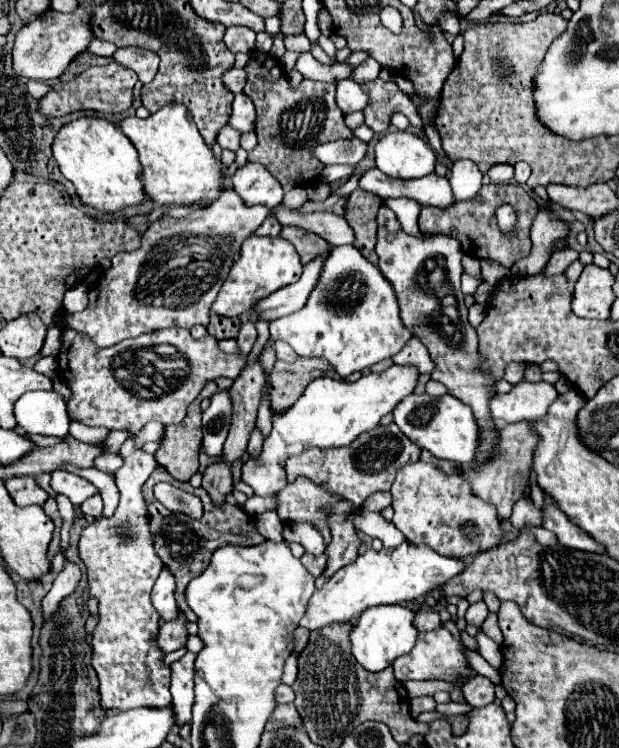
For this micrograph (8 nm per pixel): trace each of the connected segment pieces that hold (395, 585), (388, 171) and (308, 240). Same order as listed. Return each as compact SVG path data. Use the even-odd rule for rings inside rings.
M402 542L398 548L366 550L356 558L356 562L340 568L322 590L316 590L308 602L308 610L300 620L300 626L308 630L322 628L332 622L350 622L360 616L370 606L380 604L400 604L408 600L418 600L426 596L432 588L442 586L446 580L464 572L464 558L440 556L426 544Z
M396 130L380 138L376 144L376 167L390 178L422 178L432 174L436 152L416 134Z
M282 228L280 236L288 240L290 244L294 244L296 252L300 254L302 264L308 264L310 260L326 252L326 240L312 232L304 232L302 228Z

